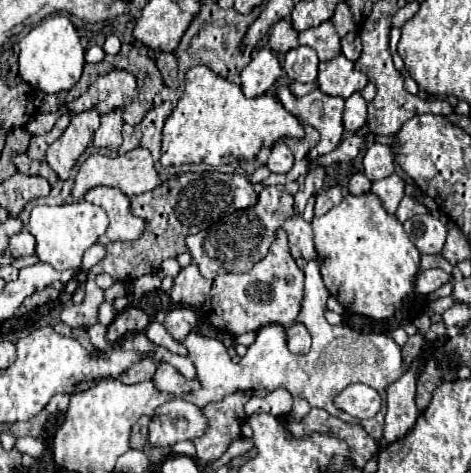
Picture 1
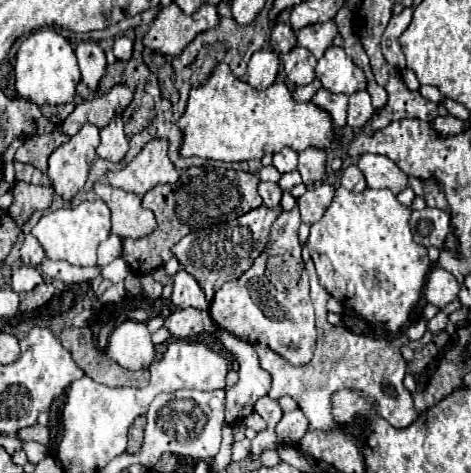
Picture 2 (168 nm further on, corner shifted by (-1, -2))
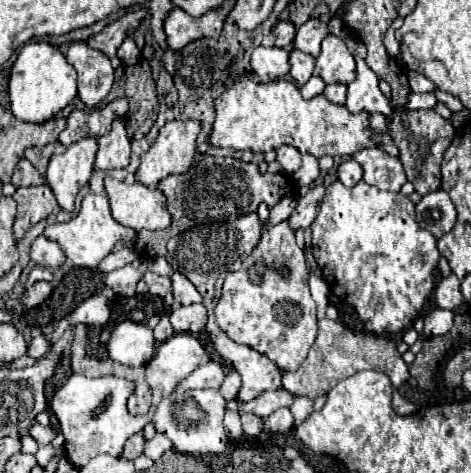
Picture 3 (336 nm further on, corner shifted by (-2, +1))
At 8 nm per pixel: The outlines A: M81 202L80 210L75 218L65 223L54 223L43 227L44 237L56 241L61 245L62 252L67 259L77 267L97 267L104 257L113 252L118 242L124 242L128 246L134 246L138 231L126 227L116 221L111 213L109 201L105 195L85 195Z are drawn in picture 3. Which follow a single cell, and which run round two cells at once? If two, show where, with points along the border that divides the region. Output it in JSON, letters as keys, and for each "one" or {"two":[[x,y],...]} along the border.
{"A":"one"}

